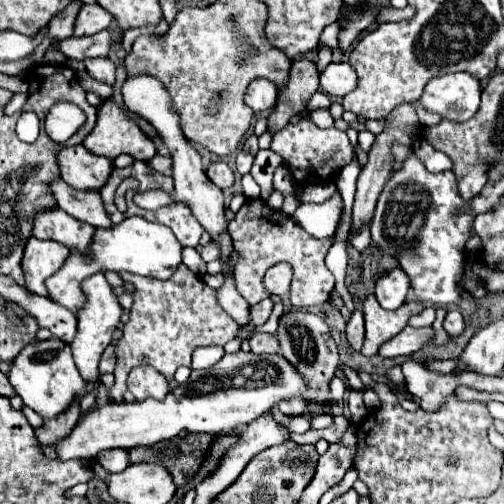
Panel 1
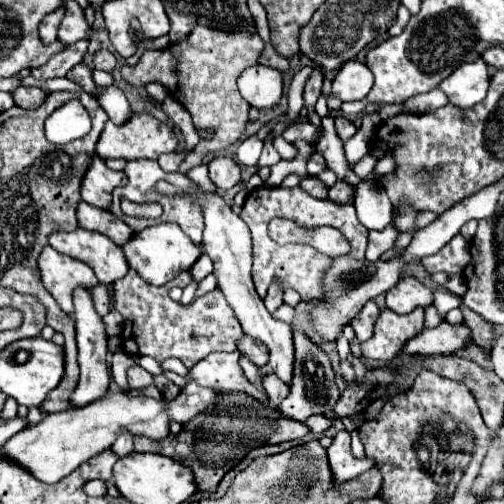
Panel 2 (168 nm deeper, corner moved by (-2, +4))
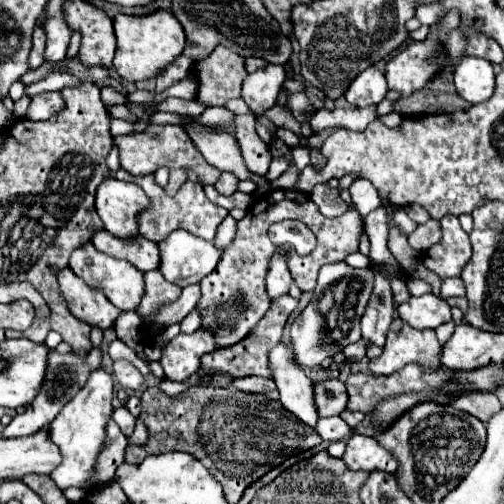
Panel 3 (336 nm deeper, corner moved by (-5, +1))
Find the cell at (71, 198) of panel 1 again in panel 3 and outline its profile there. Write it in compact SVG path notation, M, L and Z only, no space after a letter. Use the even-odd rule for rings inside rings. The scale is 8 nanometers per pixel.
M100 229L94 233L92 243L98 251L108 253L118 259L126 259L140 271L150 271L158 267L158 245L140 235L120 239L120 237L110 235L106 229Z

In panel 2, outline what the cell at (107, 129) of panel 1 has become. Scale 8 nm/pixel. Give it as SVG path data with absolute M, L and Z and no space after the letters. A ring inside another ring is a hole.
M135 114L129 122L115 126L113 122L105 124L105 130L97 142L97 154L101 158L123 158L123 160L157 160L161 154L169 154L175 152L179 146L179 138L175 134L175 130L167 124L161 122L157 118L153 118L151 114Z

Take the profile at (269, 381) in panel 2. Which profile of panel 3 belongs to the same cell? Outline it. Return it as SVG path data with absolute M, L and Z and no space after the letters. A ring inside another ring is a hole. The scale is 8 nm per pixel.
M242 377L242 379L234 381L234 387L240 391L246 391L246 393L262 393L262 395L276 389L274 381L266 379L266 377Z

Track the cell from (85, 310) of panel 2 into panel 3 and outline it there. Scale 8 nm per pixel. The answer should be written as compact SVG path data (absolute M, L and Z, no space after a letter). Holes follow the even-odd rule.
M98 367L88 375L86 385L62 407L58 417L50 423L52 441L62 449L62 455L64 455L64 461L50 475L60 489L82 487L84 481L90 479L90 471L94 467L96 455L102 449L102 443L106 437L106 431L104 431L106 423L114 411L112 397L114 397L112 377L110 377L110 373L106 373L104 369Z

